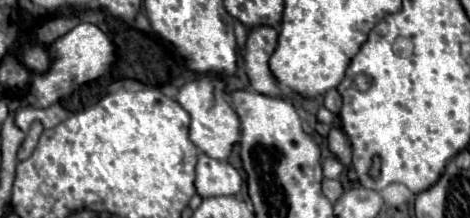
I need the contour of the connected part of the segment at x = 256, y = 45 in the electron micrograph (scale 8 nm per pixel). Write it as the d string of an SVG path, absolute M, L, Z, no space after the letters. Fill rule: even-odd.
M255 27L247 37L243 55L251 87L269 97L283 97L283 91L269 69L269 57L277 47L277 37L279 33L273 27Z

